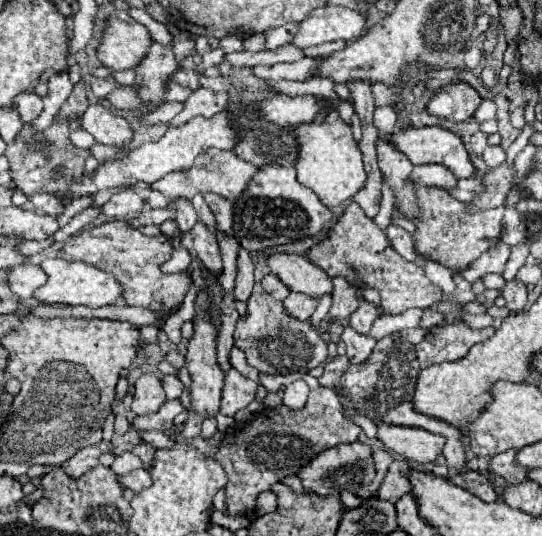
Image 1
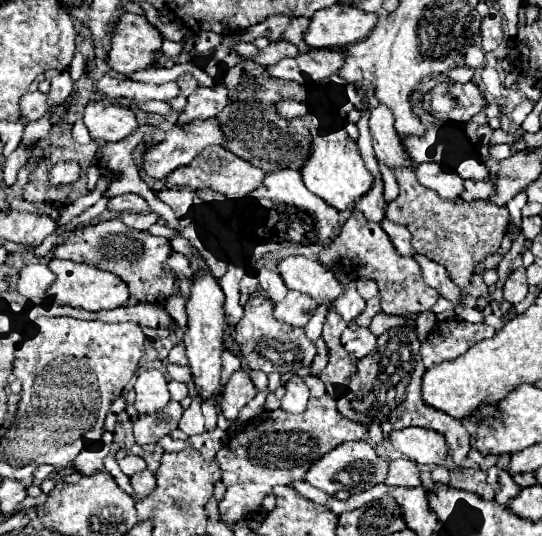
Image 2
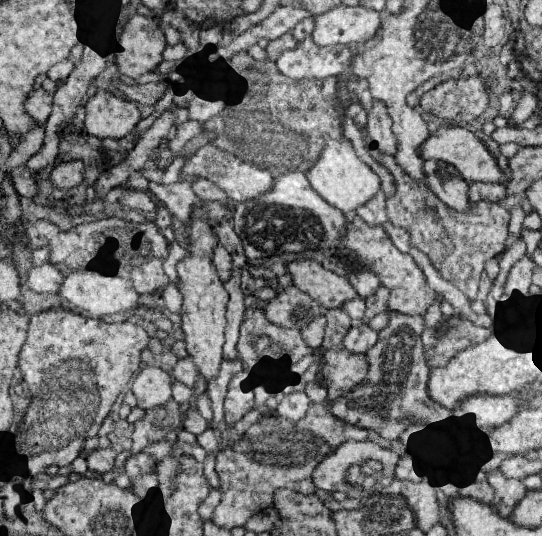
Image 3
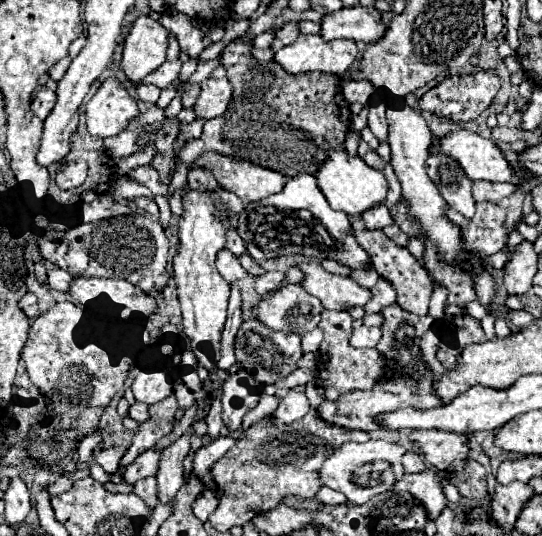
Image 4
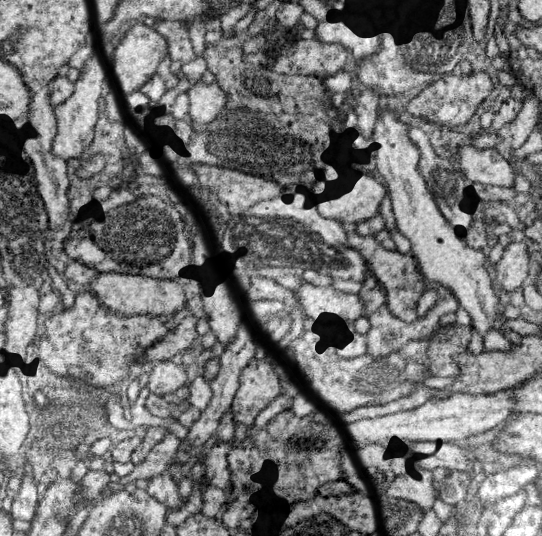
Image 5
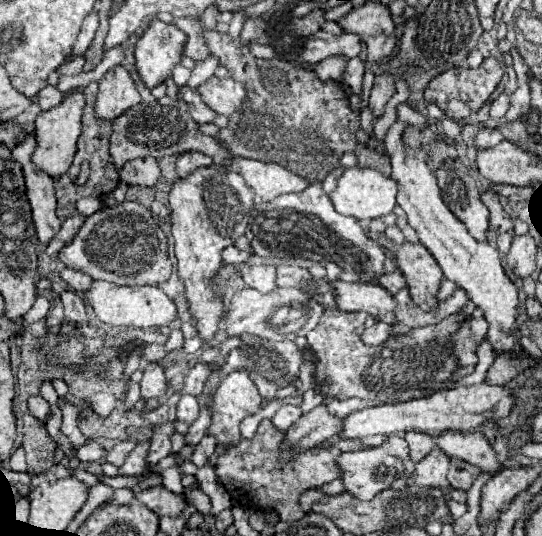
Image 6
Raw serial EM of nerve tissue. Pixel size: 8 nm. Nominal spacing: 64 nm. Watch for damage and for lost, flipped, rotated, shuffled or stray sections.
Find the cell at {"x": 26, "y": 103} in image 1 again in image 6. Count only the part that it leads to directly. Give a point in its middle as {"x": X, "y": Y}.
{"x": 49, "y": 98}

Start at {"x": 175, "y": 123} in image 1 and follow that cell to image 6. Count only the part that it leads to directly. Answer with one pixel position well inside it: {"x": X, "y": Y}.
{"x": 226, "y": 96}

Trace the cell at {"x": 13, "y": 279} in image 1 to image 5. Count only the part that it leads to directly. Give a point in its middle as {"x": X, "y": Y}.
{"x": 77, "y": 272}

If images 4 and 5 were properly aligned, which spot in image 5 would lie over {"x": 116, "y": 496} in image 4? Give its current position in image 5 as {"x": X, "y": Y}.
{"x": 125, "y": 491}

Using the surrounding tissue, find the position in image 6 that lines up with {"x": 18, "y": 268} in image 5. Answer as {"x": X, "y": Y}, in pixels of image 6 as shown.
{"x": 8, "y": 274}

